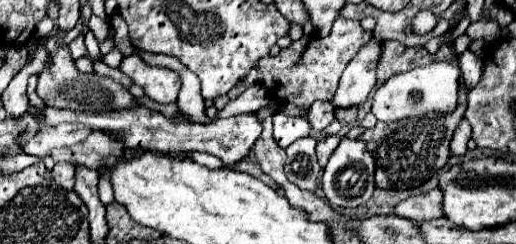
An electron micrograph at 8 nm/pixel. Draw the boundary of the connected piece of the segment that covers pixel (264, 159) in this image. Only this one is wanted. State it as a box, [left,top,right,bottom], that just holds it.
[253,119,287,185]

